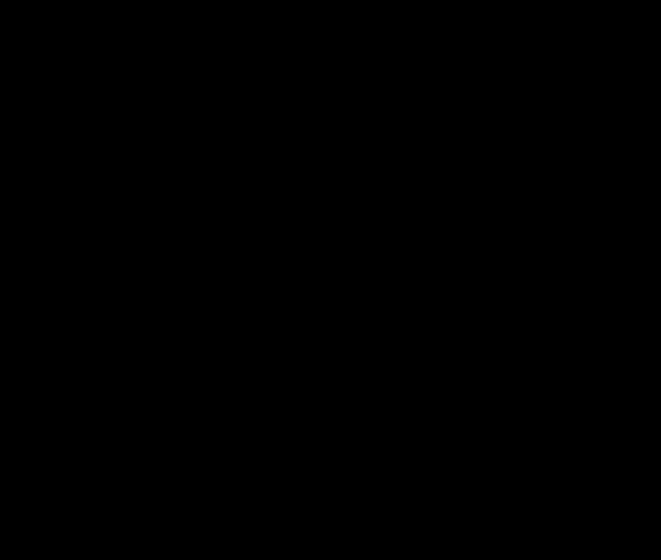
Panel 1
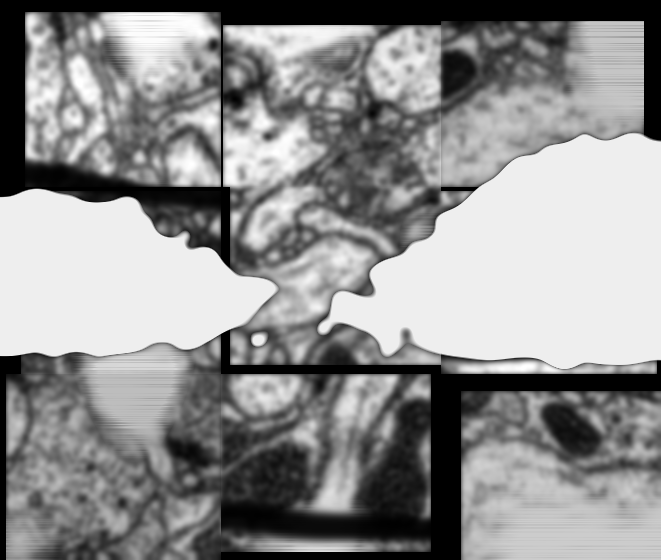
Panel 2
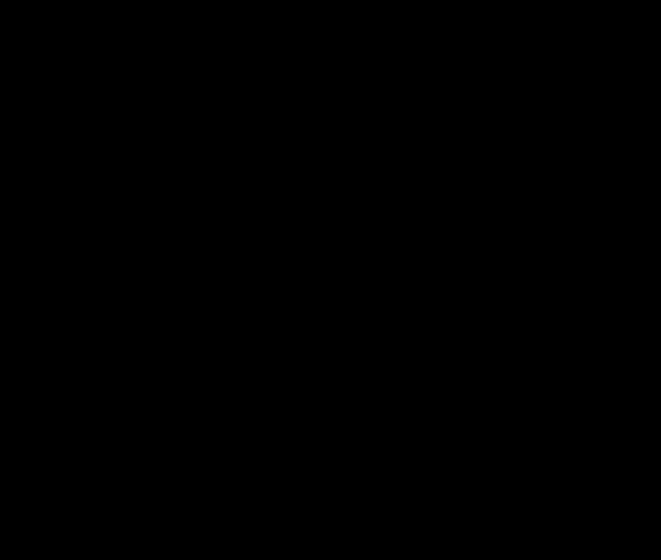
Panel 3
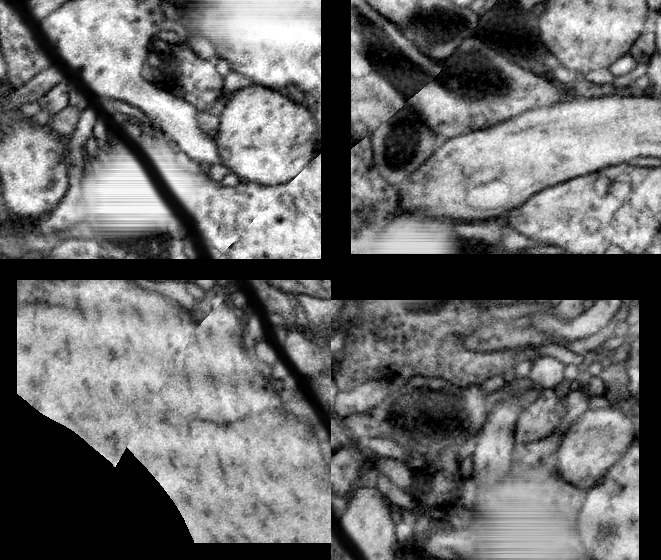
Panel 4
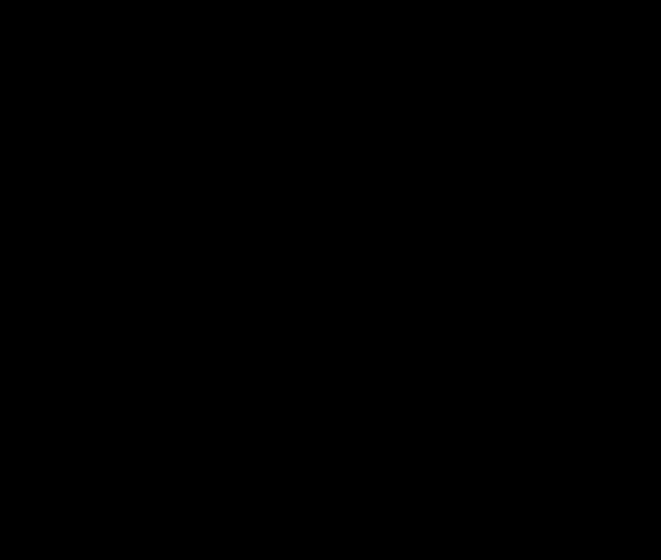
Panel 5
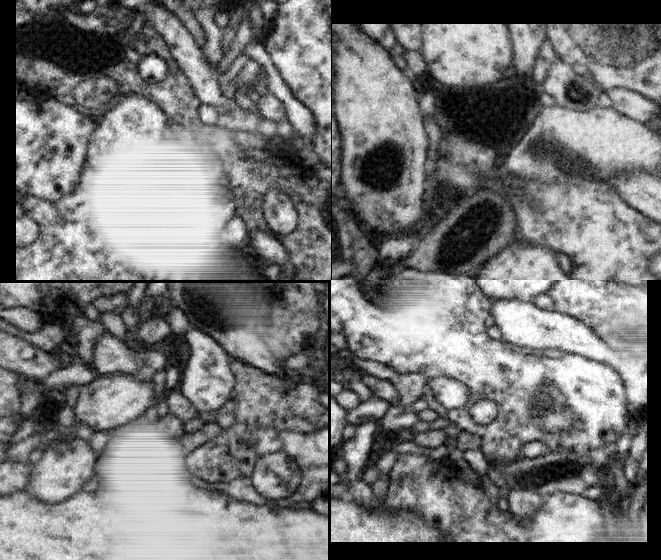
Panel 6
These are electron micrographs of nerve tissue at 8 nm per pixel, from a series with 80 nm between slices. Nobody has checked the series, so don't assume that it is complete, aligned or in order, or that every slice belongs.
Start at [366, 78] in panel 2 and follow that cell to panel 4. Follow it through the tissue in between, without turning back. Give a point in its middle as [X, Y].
[262, 137]

